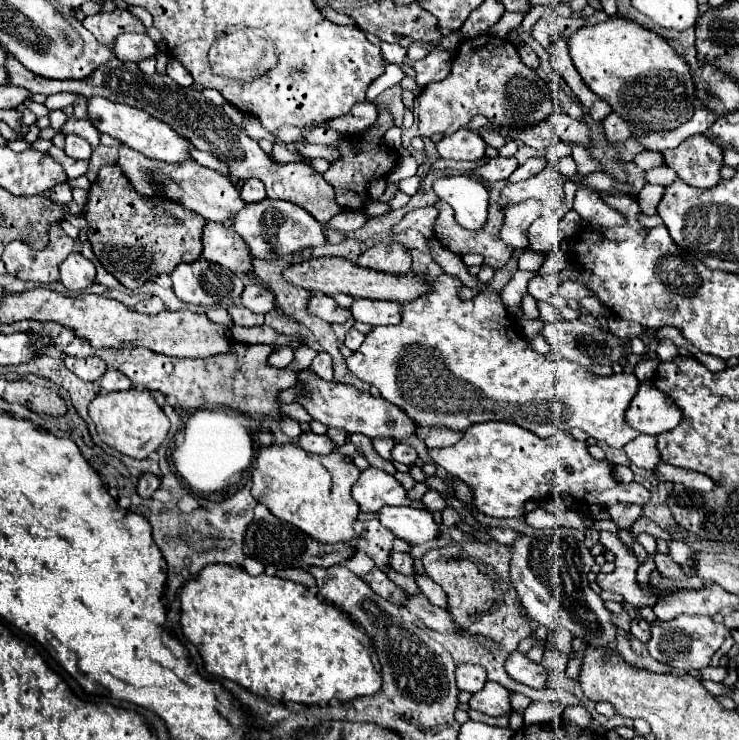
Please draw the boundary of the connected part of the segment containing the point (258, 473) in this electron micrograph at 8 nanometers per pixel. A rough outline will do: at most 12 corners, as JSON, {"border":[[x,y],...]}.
{"border":[[263,447],[253,497],[319,543],[359,547],[361,471],[343,453]]}

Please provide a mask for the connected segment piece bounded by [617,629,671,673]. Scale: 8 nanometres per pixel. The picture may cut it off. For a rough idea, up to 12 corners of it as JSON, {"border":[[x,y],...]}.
{"border":[[619,629],[617,651],[635,669],[671,673],[645,643]]}

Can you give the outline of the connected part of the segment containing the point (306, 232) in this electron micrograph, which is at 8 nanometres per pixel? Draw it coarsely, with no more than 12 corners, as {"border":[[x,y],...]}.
{"border":[[289,201],[245,203],[227,221],[257,259],[325,243]]}

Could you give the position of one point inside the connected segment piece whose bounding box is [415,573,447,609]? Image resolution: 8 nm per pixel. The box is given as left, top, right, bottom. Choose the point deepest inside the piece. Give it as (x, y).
(433, 592)

